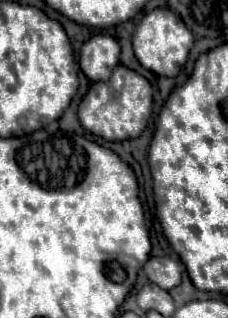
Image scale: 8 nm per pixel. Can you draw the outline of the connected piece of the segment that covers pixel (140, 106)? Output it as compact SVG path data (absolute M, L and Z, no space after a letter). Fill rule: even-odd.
M120 64L118 68L114 68L112 76L106 82L96 82L90 86L88 94L82 98L78 106L78 118L82 126L94 136L108 142L122 142L122 140L138 138L142 134L150 118L150 110L152 110L150 82L144 76Z

